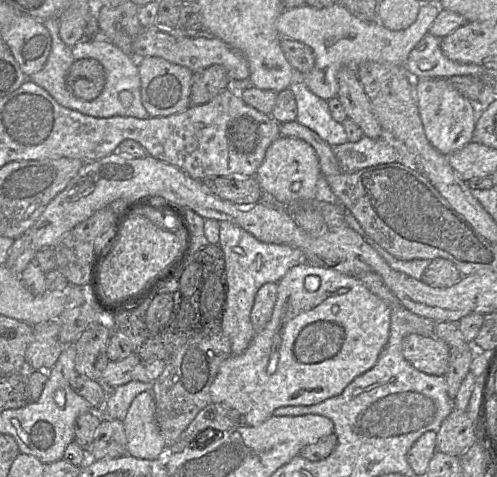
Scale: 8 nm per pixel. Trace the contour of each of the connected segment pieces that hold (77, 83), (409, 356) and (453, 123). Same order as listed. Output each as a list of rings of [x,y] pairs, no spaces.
[[[93,58],[75,60],[66,76],[66,84],[77,99],[93,101],[102,93],[106,84],[104,67]]]
[[[409,334],[402,340],[404,358],[417,370],[429,375],[443,376],[449,362],[449,347],[432,336]]]
[[[414,79],[414,90],[425,136],[440,154],[448,156],[472,141],[478,117],[477,106],[460,95],[447,79]]]

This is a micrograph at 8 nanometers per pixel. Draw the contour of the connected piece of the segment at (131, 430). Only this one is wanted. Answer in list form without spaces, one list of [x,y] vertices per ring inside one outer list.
[[[151,391],[139,393],[123,419],[127,454],[147,460],[166,456],[166,442],[159,430]]]

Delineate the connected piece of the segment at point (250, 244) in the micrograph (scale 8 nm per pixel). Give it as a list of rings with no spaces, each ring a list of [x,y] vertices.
[[[219,221],[218,244],[225,256],[228,285],[221,329],[230,340],[232,354],[240,355],[248,348],[256,334],[250,313],[257,291],[266,283],[278,283],[289,269],[303,261],[303,253],[289,245],[262,242],[229,221]]]

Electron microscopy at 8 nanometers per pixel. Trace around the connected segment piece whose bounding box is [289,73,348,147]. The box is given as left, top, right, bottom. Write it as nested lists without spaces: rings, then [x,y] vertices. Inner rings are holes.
[[[295,73],[289,89],[297,105],[297,123],[314,131],[332,147],[348,142],[342,123],[332,118],[327,101],[308,89],[302,75]]]

